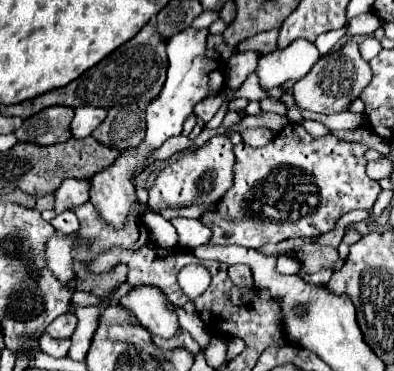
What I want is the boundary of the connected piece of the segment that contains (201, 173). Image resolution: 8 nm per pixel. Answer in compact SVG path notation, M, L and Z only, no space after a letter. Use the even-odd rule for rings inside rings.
M261 111L257 115L246 115L240 122L230 126L226 132L212 136L204 146L184 154L180 160L172 162L158 174L154 186L150 188L150 200L148 200L150 212L160 214L166 208L184 208L184 206L192 206L192 204L216 204L226 194L226 190L232 186L232 180L234 180L236 158L232 152L230 134L240 132L245 128L264 127L272 130L276 135L288 123L286 115L274 112Z

